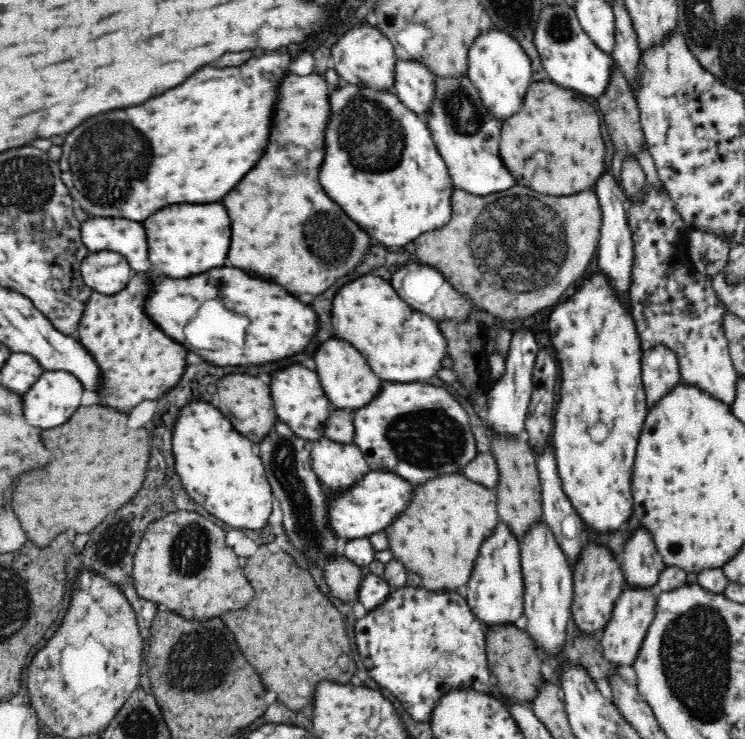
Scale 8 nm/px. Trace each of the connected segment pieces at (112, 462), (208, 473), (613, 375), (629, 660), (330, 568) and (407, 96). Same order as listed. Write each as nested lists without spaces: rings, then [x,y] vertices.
[[[80,406],[76,414],[68,420],[68,424],[62,424],[60,428],[54,430],[44,430],[44,444],[54,456],[58,458],[58,464],[42,468],[40,472],[30,472],[24,476],[16,488],[14,494],[14,508],[16,516],[22,522],[24,532],[28,538],[40,546],[48,546],[58,534],[74,528],[76,532],[90,532],[102,520],[116,510],[120,510],[124,504],[128,504],[144,484],[144,474],[150,458],[150,434],[140,428],[134,430],[128,426],[128,416],[122,412],[114,412],[112,408],[106,406]]]
[[[198,402],[184,408],[174,430],[174,456],[176,470],[190,499],[203,506],[212,516],[236,530],[260,530],[268,524],[268,517],[272,514],[273,490],[261,457],[254,454],[252,443],[240,436],[216,408]]]
[[[597,272],[593,277],[588,273],[583,284],[578,285],[578,289],[574,295],[565,300],[559,307],[552,308],[548,320],[548,332],[552,342],[552,352],[557,357],[560,366],[560,374],[563,378],[560,388],[560,401],[556,409],[552,432],[552,446],[554,448],[554,457],[556,457],[556,469],[558,469],[558,477],[560,477],[562,492],[568,496],[568,501],[574,507],[576,515],[578,515],[586,528],[589,528],[596,536],[604,536],[604,534],[614,534],[618,530],[623,530],[633,515],[633,498],[631,493],[630,478],[633,476],[635,459],[637,456],[637,447],[642,435],[642,428],[649,412],[646,406],[645,392],[641,379],[641,356],[643,349],[641,348],[639,334],[637,333],[635,322],[631,316],[630,310],[624,308],[617,299],[615,292],[607,283],[607,278]]]
[[[625,587],[620,598],[616,600],[612,616],[602,631],[599,640],[603,659],[613,666],[614,670],[620,666],[633,666],[646,638],[648,628],[655,617],[657,590],[636,590]]]
[[[339,555],[338,558],[328,560],[323,570],[332,596],[336,596],[344,604],[353,605],[359,600],[358,590],[363,578],[360,567]]]
[[[397,60],[394,94],[410,112],[426,119],[436,97],[435,78],[423,64]]]

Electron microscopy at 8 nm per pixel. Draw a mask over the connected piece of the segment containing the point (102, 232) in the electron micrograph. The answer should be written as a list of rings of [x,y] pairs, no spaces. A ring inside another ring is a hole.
[[[90,218],[82,224],[81,236],[91,253],[101,250],[120,252],[134,272],[146,272],[150,268],[146,230],[140,222],[114,220],[112,224],[112,220]]]

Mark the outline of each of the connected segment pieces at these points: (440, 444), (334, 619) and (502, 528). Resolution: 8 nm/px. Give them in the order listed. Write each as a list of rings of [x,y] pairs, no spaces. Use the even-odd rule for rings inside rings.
[[[386,384],[380,396],[368,406],[356,412],[355,446],[364,452],[370,469],[376,472],[396,472],[408,482],[420,486],[428,480],[440,478],[444,474],[462,474],[473,460],[479,456],[476,440],[470,430],[468,413],[462,404],[446,389],[420,384]]]
[[[262,546],[250,560],[246,560],[244,574],[254,586],[256,596],[248,608],[228,612],[222,620],[234,632],[248,664],[260,674],[264,688],[276,692],[278,700],[282,700],[290,711],[310,714],[314,690],[320,682],[330,680],[332,684],[350,684],[356,672],[354,648],[344,621],[332,602],[318,592],[310,573],[300,570],[287,553],[272,554]],[[340,656],[344,656],[344,672],[338,662]]]
[[[499,522],[496,530],[492,532],[490,540],[486,540],[486,544],[480,552],[476,570],[466,586],[465,599],[476,618],[487,628],[510,626],[510,624],[516,624],[523,614],[524,591],[520,541],[515,539],[505,524]]]

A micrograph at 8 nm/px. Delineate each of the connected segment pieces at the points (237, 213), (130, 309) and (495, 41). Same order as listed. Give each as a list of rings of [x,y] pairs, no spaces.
[[[311,73],[306,78],[292,74],[282,84],[280,104],[268,152],[260,164],[224,198],[224,206],[232,218],[232,248],[228,264],[244,270],[252,278],[276,282],[296,296],[320,296],[334,286],[336,280],[352,274],[364,264],[372,242],[370,236],[324,192],[318,182],[322,160],[326,156],[326,130],[332,120],[328,83],[318,74]]]
[[[134,274],[128,286],[114,296],[93,291],[78,326],[78,340],[96,358],[106,376],[108,394],[102,398],[118,410],[158,398],[164,390],[176,386],[186,370],[188,350],[166,336],[146,314],[150,290],[152,280],[144,274]]]
[[[488,32],[472,42],[468,50],[468,75],[476,91],[480,93],[480,101],[493,118],[502,123],[506,118],[520,112],[524,104],[524,96],[528,93],[532,66],[526,52],[520,48],[516,40],[512,40],[504,32]]]

